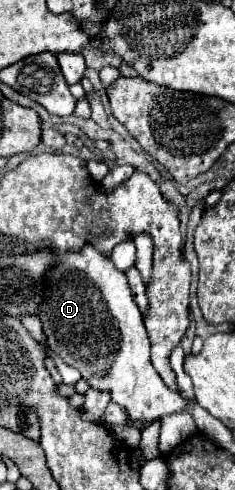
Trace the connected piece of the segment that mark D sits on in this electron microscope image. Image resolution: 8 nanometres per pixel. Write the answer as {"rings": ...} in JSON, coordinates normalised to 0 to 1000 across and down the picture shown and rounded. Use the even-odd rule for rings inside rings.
{"rings":[[[400,504],[281,516],[247,545],[204,557],[204,594],[179,614],[170,655],[213,712],[298,749],[323,749],[391,794],[460,798],[477,822],[536,839],[545,863],[621,871],[791,831],[791,818],[706,790],[638,741],[638,696],[536,561]]]}

